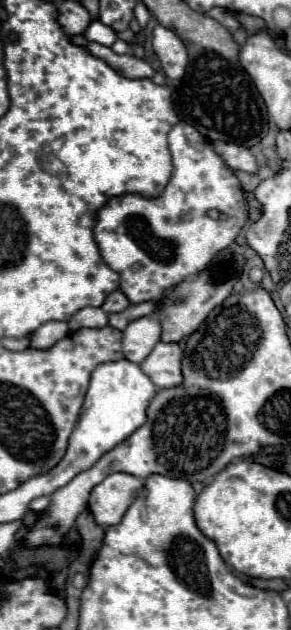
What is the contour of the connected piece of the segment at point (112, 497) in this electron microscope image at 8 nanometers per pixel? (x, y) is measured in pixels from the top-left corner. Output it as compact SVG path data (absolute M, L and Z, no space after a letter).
M113 473L103 483L99 483L89 497L89 511L95 517L95 523L101 527L117 525L127 511L127 507L137 499L143 491L143 479Z

